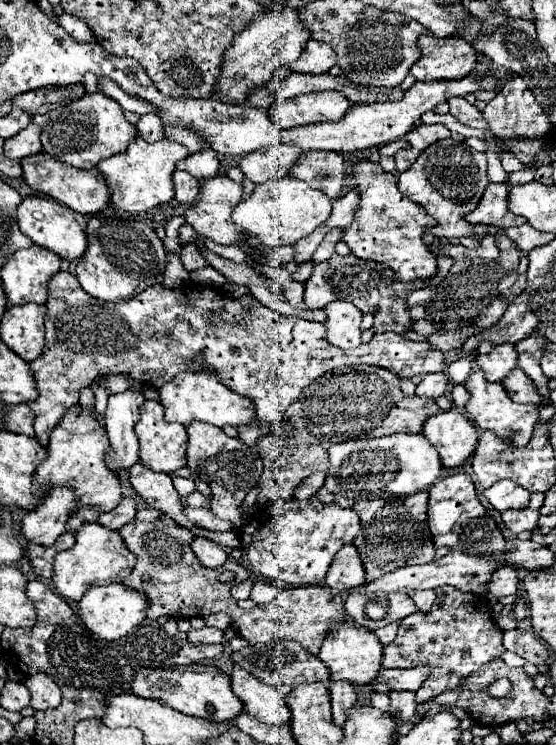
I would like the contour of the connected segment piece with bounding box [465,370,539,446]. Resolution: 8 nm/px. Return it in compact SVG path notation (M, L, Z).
M483 370L471 372L471 376L465 382L465 388L471 394L471 400L467 402L467 412L481 430L493 430L501 438L507 438L509 432L515 432L515 436L511 440L515 446L525 446L529 442L529 438L533 434L533 424L539 420L539 408L535 404L517 404L517 402L513 402L509 398L509 394L505 392L503 384L485 380Z

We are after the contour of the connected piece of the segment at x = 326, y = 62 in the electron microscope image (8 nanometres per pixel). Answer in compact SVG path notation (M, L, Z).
M313 38L305 44L301 58L289 64L293 72L303 72L303 74L323 74L323 72L329 72L331 66L335 66L335 52L331 44L325 44Z

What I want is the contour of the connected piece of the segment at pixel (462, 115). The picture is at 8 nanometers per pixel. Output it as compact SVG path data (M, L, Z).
M453 98L453 100L449 100L449 114L455 116L465 126L487 130L487 124L485 124L481 112L473 104L469 104L465 98Z

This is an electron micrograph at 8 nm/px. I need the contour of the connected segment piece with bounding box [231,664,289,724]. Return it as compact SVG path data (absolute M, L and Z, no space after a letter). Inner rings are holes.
M233 664L231 684L235 696L243 700L245 708L263 720L265 724L283 724L289 720L289 708L285 696L281 696L273 686L263 684L251 672Z

